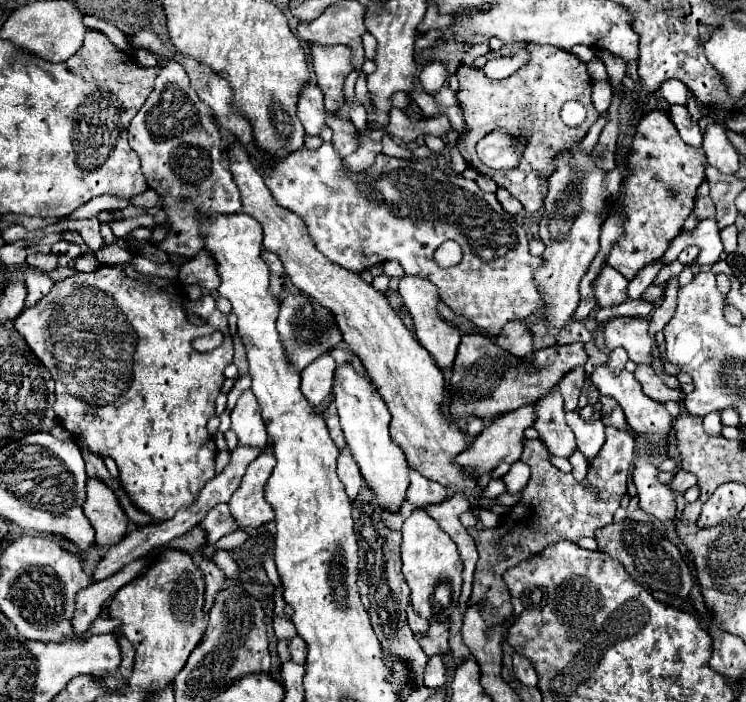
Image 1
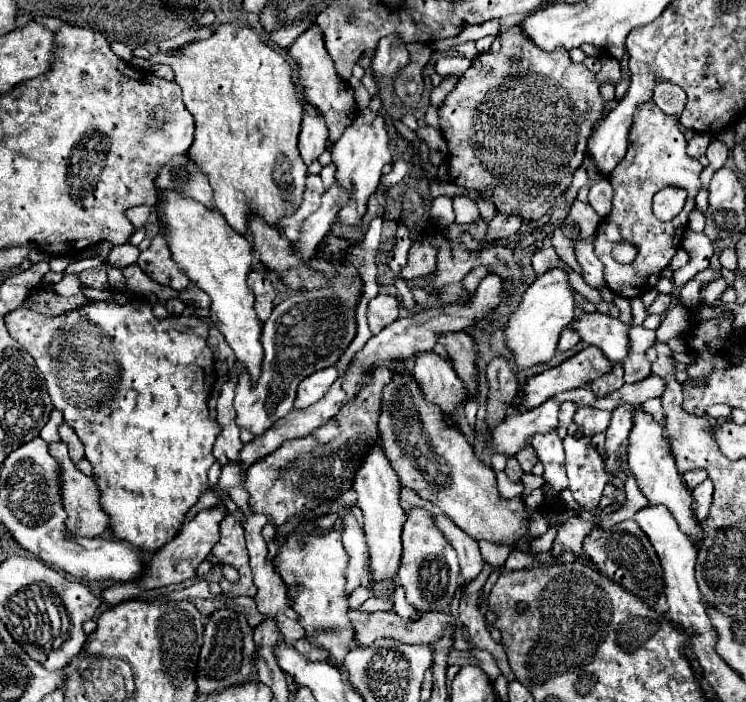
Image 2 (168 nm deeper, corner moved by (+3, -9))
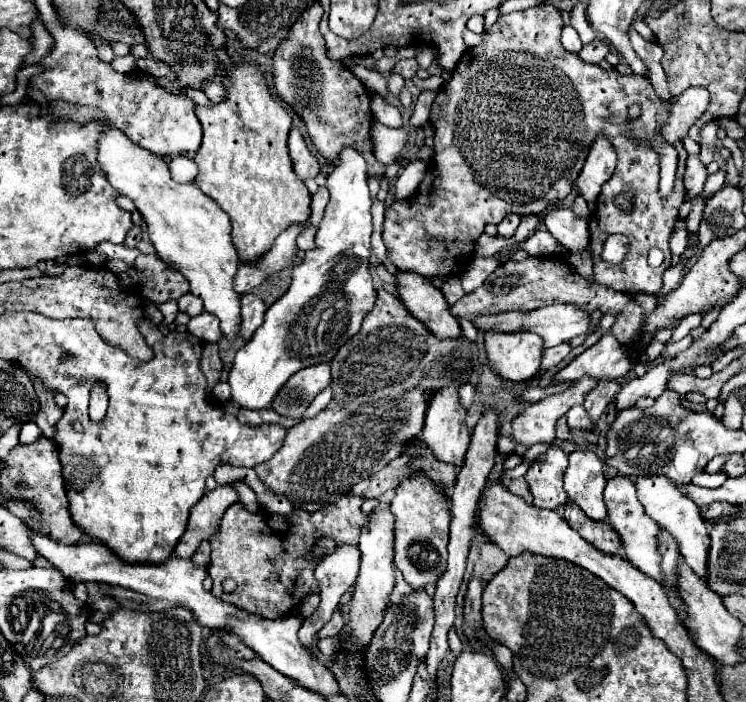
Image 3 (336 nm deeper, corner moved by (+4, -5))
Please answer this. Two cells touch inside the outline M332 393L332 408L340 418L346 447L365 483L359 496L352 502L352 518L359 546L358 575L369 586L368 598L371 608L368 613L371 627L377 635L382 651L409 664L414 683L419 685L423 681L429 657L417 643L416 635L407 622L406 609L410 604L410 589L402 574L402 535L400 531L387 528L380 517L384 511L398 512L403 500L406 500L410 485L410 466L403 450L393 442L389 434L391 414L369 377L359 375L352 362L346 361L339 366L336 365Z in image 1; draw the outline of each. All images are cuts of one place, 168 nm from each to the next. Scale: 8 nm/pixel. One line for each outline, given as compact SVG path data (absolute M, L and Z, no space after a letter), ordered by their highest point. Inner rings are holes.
M346 361L336 365L334 383L333 410L340 418L340 425L346 440L346 447L350 456L355 460L361 479L369 491L373 492L374 499L381 510L398 512L406 500L407 489L410 485L410 466L407 463L403 450L393 442L389 434L391 414L387 410L385 402L377 393L373 382L369 377L361 376L356 372L352 362Z
M366 484L363 485L361 493L352 502L352 518L359 546L358 575L369 586L368 598L371 601L371 608L368 613L371 627L377 635L382 651L397 656L409 664L414 683L419 685L423 681L429 657L417 643L416 635L407 622L406 609L410 604L410 589L402 574L400 556L402 535L400 531L391 530L383 524L380 517L382 512L384 510L381 510L375 501L373 492L367 489Z

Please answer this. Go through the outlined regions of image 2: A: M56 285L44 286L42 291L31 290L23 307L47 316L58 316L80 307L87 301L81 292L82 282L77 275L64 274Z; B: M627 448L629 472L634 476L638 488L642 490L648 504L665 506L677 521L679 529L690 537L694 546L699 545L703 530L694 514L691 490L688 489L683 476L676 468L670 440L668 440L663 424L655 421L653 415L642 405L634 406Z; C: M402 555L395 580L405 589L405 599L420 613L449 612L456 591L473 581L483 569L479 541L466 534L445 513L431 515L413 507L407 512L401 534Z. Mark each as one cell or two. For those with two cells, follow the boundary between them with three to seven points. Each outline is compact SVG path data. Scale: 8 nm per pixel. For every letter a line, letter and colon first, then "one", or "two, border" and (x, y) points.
A: one
B: one
C: two, border (433, 515), (431, 518), (434, 526), (453, 548), (457, 556), (462, 583)

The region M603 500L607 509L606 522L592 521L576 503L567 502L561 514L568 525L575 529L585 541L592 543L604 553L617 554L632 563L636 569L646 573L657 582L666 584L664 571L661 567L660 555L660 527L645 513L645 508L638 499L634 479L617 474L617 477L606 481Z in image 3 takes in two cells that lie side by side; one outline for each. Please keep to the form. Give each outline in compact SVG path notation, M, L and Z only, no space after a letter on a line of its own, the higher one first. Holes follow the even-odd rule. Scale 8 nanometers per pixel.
M617 474L617 477L606 481L603 500L607 509L607 522L614 532L617 532L623 544L624 558L632 563L636 569L646 573L657 582L666 584L664 571L661 567L660 555L660 527L645 513L645 508L638 499L634 479Z
M567 502L561 511L568 525L575 529L585 541L592 543L604 553L624 556L621 538L614 532L608 522L592 521L576 503Z

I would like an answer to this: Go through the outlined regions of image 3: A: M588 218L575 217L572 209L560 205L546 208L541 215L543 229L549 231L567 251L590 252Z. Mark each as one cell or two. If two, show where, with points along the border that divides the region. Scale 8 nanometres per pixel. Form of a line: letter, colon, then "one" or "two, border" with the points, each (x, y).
A: one

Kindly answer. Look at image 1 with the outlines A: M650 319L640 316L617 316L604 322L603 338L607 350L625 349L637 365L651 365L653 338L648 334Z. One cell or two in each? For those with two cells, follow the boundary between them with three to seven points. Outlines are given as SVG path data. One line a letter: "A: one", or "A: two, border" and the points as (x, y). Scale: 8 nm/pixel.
A: one

